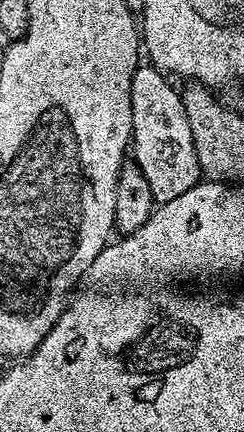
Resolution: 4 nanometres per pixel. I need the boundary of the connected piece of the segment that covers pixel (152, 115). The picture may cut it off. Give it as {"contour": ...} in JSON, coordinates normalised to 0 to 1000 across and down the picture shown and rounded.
{"contour":[[[627,153],[566,155],[541,181],[541,366],[590,412],[607,412],[607,431],[648,472],[738,458],[754,440],[787,440],[787,431],[816,426],[828,407],[746,213],[693,190],[684,169]]]}

